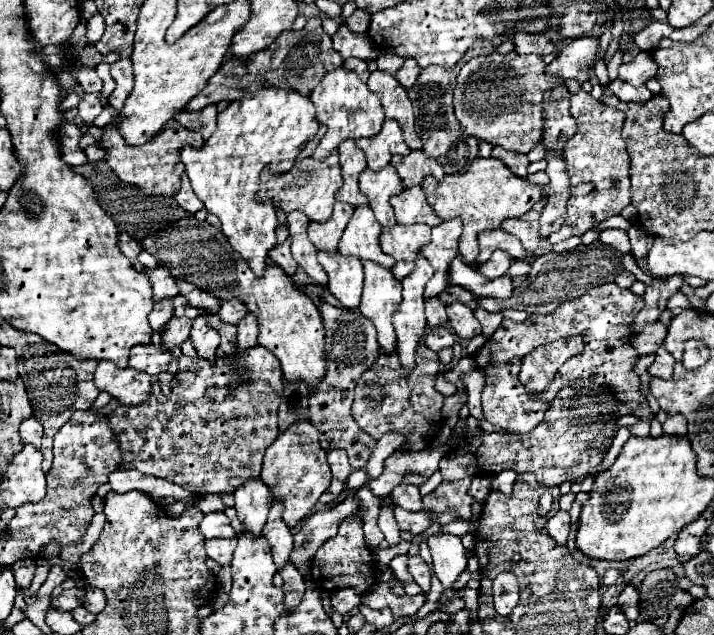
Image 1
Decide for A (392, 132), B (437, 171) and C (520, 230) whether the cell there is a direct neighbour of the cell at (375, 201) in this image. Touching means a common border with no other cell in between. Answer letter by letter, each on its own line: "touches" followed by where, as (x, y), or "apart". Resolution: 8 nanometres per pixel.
A: touches (379, 168)
B: touches (397, 173)
C: apart

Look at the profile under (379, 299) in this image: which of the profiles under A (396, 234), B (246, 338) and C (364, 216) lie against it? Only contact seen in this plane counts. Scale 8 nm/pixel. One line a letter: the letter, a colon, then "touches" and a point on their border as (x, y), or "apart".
A: touches (394, 276)
B: apart
C: touches (377, 263)

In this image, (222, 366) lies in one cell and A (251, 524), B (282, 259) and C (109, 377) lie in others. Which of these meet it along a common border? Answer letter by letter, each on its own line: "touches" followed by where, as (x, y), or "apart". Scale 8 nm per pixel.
A: touches (245, 482)
B: apart
C: touches (139, 402)

